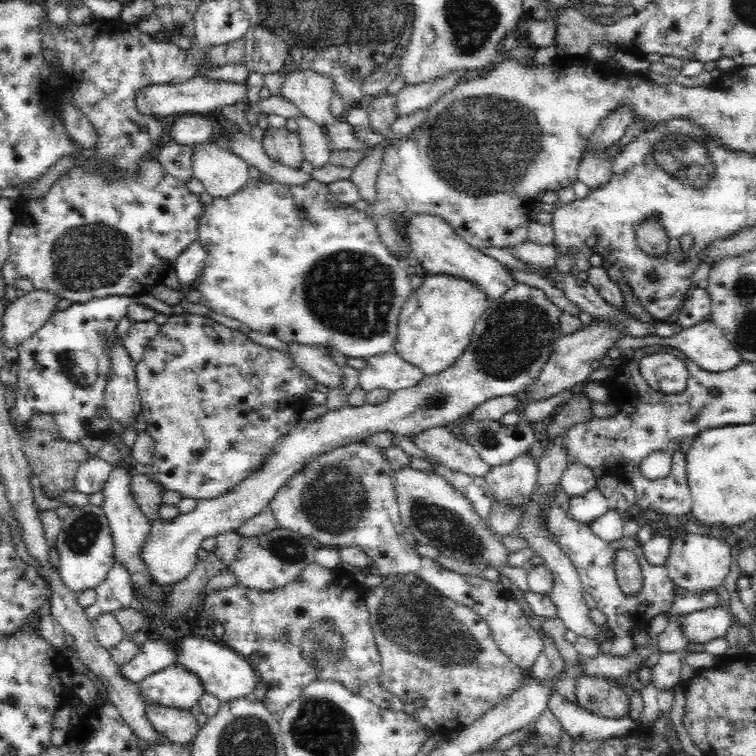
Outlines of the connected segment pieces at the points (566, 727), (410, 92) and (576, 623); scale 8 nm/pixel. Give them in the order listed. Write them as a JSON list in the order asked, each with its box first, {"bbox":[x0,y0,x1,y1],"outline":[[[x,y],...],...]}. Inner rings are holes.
[{"bbox":[547,692,640,740],"outline":[[[557,692],[550,695],[547,708],[557,716],[561,727],[570,737],[583,737],[584,740],[600,740],[608,736],[627,735],[635,731],[640,724],[629,716],[619,719],[607,719],[596,716],[569,701]]]},{"bbox":[394,71,465,119],"outline":[[[458,71],[454,76],[444,76],[444,80],[436,83],[402,87],[399,92],[394,94],[396,119],[401,116],[408,116],[416,110],[427,109],[432,106],[442,95],[452,90],[465,74],[464,71]]]},{"bbox":[522,500,611,646],"outline":[[[532,500],[531,503],[527,504],[526,519],[523,520],[522,531],[524,536],[522,539],[525,540],[530,549],[534,551],[543,559],[543,564],[548,567],[548,570],[554,575],[554,586],[552,587],[549,597],[553,600],[556,605],[557,616],[562,619],[562,622],[572,632],[576,632],[577,636],[584,636],[592,639],[594,643],[598,643],[600,646],[606,641],[611,641],[611,632],[607,625],[602,627],[596,626],[596,624],[590,619],[590,613],[588,606],[582,598],[582,586],[578,573],[566,554],[562,553],[562,550],[557,546],[554,540],[548,538],[548,530],[546,527],[542,529],[538,525],[538,505]]]}]

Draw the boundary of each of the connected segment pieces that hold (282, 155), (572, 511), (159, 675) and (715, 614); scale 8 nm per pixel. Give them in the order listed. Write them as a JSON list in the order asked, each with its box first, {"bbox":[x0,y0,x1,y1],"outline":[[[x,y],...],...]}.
[{"bbox":[263,127,305,168],"outline":[[[269,127],[264,132],[263,149],[268,156],[280,164],[290,168],[305,167],[304,154],[300,137],[296,131],[289,131],[286,127]]]},{"bbox":[566,489,613,525],"outline":[[[592,489],[586,494],[568,500],[566,515],[568,515],[568,519],[572,519],[576,523],[589,525],[612,506],[613,503],[598,489]]]},{"bbox":[137,664,205,711],"outline":[[[170,664],[137,684],[138,697],[161,707],[176,707],[188,711],[198,704],[205,693],[200,680],[180,665]]]},{"bbox":[678,607,734,644],"outline":[[[714,607],[680,616],[678,625],[686,644],[706,644],[713,638],[725,638],[734,622],[727,607]]]}]

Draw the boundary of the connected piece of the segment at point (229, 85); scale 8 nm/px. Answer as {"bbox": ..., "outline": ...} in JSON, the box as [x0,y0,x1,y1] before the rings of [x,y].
{"bbox":[135,75,246,116],"outline":[[[198,75],[191,80],[184,81],[179,85],[150,85],[144,87],[136,95],[135,103],[139,111],[146,116],[170,116],[170,114],[193,115],[195,112],[208,113],[219,112],[224,106],[235,105],[246,100],[246,84],[234,81],[219,81],[207,79]]]}

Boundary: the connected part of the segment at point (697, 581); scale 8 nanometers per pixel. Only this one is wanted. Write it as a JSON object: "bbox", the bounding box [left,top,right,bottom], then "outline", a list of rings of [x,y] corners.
{"bbox":[665,533,734,592],"outline":[[[685,533],[684,536],[671,540],[669,556],[665,562],[668,576],[673,584],[683,585],[684,588],[691,590],[699,589],[699,592],[722,585],[732,566],[730,562],[734,560],[732,548],[726,542],[710,536]]]}

